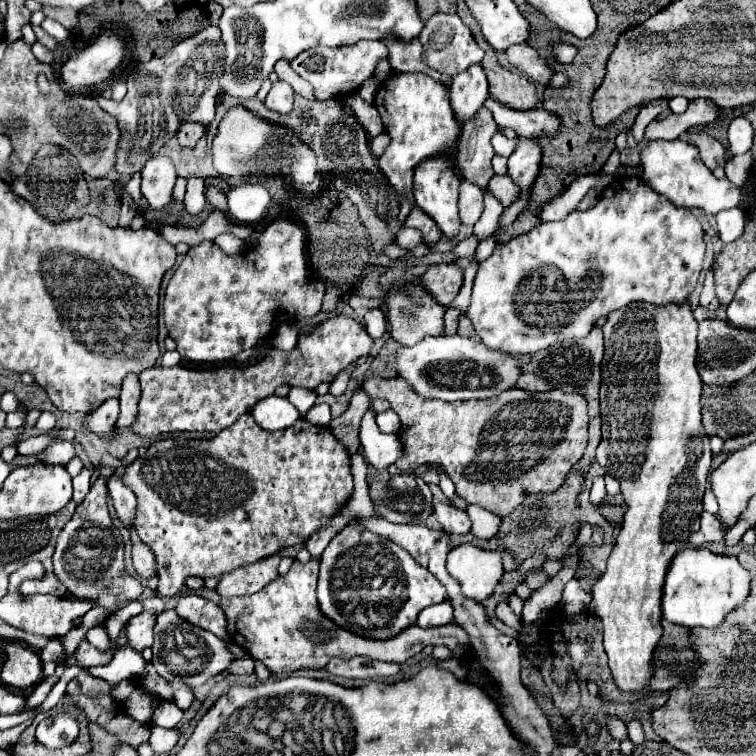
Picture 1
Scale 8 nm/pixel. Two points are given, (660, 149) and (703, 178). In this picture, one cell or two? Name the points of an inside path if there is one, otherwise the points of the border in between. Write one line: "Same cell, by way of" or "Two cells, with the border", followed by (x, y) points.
Same cell, by way of (672, 151)

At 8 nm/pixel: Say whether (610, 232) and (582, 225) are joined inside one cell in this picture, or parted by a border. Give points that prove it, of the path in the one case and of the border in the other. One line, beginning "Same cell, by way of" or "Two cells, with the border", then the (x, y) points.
Same cell, by way of (596, 227)

